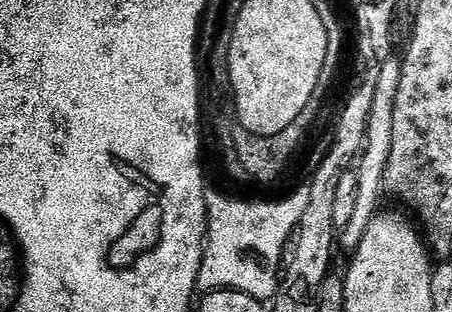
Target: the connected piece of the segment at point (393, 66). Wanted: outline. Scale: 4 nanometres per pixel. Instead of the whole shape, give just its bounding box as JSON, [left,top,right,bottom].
[339,58,401,250]

